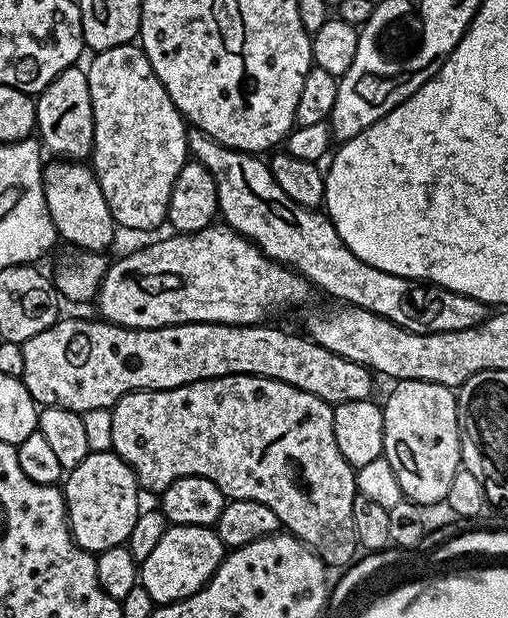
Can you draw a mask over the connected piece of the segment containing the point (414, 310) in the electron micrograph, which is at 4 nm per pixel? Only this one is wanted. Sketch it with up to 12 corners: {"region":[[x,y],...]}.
{"region":[[199,130],[222,221],[339,304],[461,332],[486,302],[365,264],[262,157]]}

